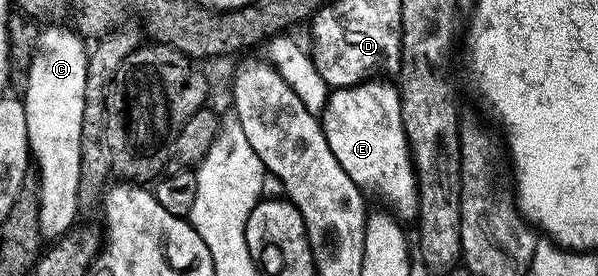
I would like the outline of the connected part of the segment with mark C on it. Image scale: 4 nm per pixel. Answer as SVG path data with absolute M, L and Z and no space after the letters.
M69 27L40 28L27 59L29 72L25 75L23 94L29 149L37 172L39 229L49 241L56 241L73 230L78 222L77 207L82 206L79 181L89 51L86 40Z

